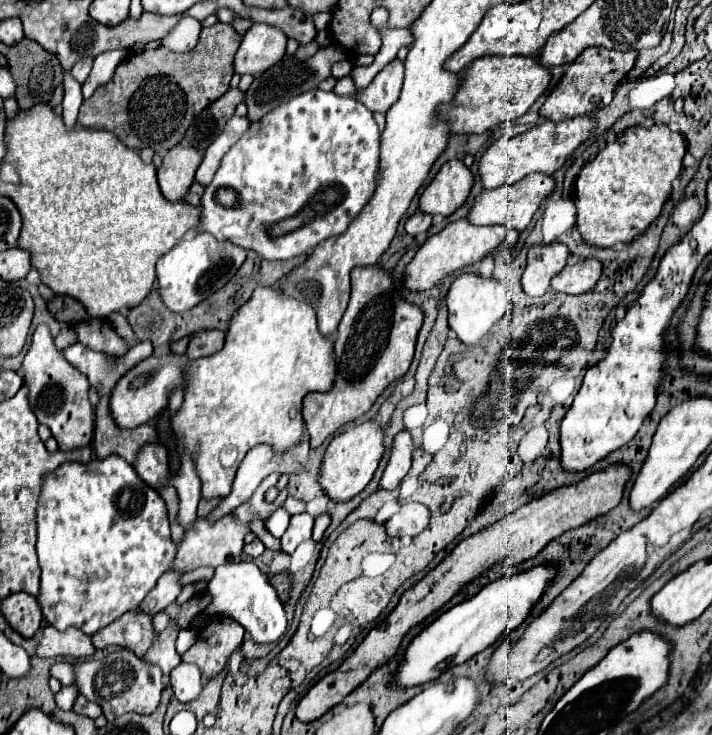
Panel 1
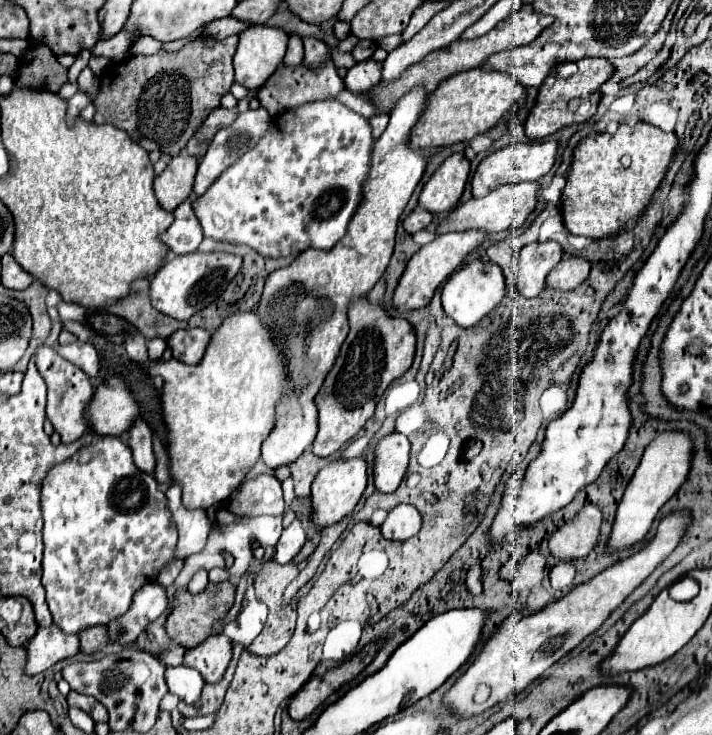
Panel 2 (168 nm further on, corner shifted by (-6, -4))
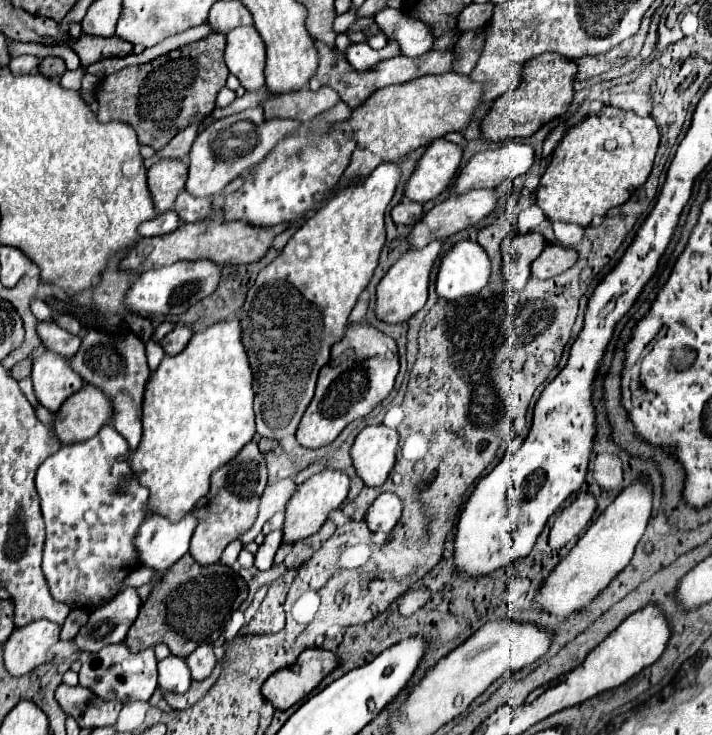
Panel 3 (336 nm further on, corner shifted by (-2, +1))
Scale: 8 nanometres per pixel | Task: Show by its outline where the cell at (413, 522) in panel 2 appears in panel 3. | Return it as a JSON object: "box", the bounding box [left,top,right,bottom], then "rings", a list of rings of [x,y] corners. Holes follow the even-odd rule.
{"box":[366,492,402,534],"rings":[[[384,492],[370,504],[366,512],[366,524],[372,532],[380,530],[384,534],[390,534],[400,516],[402,516],[402,502],[398,500],[396,494]]]}

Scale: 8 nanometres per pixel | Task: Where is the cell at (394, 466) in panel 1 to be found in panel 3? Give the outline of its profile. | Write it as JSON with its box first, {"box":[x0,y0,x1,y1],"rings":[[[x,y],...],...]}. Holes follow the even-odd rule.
{"box":[350,424,398,486],"rings":[[[384,424],[366,426],[354,438],[350,458],[366,486],[382,486],[396,462],[398,432]]]}

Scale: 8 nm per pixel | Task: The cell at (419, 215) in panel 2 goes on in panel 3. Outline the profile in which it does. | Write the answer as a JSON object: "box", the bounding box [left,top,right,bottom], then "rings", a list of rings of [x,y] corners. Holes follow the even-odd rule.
{"box":[390,200,422,224],"rings":[[[404,200],[400,204],[396,204],[390,212],[394,224],[416,224],[418,218],[422,216],[422,204],[418,202],[410,202],[410,200]]]}

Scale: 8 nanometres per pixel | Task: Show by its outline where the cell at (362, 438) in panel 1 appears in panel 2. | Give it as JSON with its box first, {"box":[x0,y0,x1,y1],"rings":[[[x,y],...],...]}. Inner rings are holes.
{"box":[312,455,368,527],"rings":[[[364,455],[354,457],[354,459],[346,459],[346,461],[342,461],[338,457],[338,459],[330,461],[328,465],[324,465],[312,483],[312,507],[314,507],[312,517],[314,517],[314,521],[320,527],[330,525],[330,523],[338,523],[338,519],[346,517],[356,507],[366,485],[368,485],[368,463],[366,463]]]}

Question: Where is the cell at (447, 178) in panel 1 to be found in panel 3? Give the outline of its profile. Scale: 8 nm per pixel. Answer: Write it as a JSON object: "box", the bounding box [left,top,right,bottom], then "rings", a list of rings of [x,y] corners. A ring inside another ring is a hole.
{"box":[406,138,462,204],"rings":[[[444,138],[430,142],[426,152],[416,162],[410,180],[406,182],[406,198],[420,204],[436,198],[454,180],[460,160],[462,150],[456,144]]]}

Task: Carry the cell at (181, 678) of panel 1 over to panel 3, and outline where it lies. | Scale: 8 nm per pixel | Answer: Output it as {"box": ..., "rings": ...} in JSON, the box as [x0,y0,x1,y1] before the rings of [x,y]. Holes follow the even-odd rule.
{"box":[158,656,192,694],"rings":[[[168,656],[158,662],[158,686],[162,690],[170,690],[182,694],[188,690],[192,678],[186,662],[176,656]]]}

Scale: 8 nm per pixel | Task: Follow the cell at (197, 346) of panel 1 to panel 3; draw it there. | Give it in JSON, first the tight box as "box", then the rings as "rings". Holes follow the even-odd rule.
{"box":[160,324,192,356],"rings":[[[178,324],[170,334],[166,334],[166,336],[160,340],[160,346],[162,346],[162,350],[164,350],[166,354],[174,356],[174,354],[182,352],[182,348],[186,348],[190,336],[192,336],[192,330],[190,330],[188,326],[184,326],[184,324]]]}

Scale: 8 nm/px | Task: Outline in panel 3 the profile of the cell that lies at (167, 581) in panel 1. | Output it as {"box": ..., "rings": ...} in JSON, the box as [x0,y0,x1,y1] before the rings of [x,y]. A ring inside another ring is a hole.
{"box":[72,588,142,652],"rings":[[[134,588],[120,592],[112,602],[90,614],[86,626],[72,638],[74,646],[80,652],[98,652],[106,644],[124,642],[140,606],[142,600]]]}

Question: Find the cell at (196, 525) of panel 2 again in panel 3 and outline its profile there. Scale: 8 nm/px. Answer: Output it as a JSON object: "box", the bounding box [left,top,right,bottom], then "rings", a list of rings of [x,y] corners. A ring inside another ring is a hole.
{"box":[134,514,196,572],"rings":[[[152,514],[142,522],[134,538],[140,564],[156,572],[168,570],[188,552],[194,528],[196,520],[190,514],[186,514],[176,524],[158,514]]]}

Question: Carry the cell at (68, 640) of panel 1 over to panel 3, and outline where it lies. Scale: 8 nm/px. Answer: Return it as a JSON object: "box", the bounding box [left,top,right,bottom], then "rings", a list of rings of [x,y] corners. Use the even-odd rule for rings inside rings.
{"box":[4,620,60,676],"rings":[[[34,620],[22,628],[16,628],[4,650],[4,664],[12,676],[22,676],[40,664],[52,660],[50,648],[60,640],[60,626],[50,620]]]}

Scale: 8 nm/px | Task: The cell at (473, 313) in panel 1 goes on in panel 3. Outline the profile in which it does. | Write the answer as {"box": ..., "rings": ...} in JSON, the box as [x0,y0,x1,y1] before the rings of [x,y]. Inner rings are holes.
{"box":[436,240,490,300],"rings":[[[460,240],[440,260],[436,292],[446,300],[478,294],[490,278],[490,258],[478,242]]]}

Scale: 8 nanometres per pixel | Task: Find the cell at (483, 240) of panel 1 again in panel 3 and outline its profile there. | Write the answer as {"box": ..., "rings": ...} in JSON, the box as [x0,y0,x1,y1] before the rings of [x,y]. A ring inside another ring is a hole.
{"box":[376,242,442,324],"rings":[[[430,242],[422,250],[408,250],[400,256],[400,260],[386,272],[386,276],[380,280],[376,288],[376,318],[388,324],[402,324],[408,322],[410,316],[414,316],[418,310],[424,308],[428,298],[428,278],[430,268],[434,266],[436,258],[440,256],[442,242]]]}

